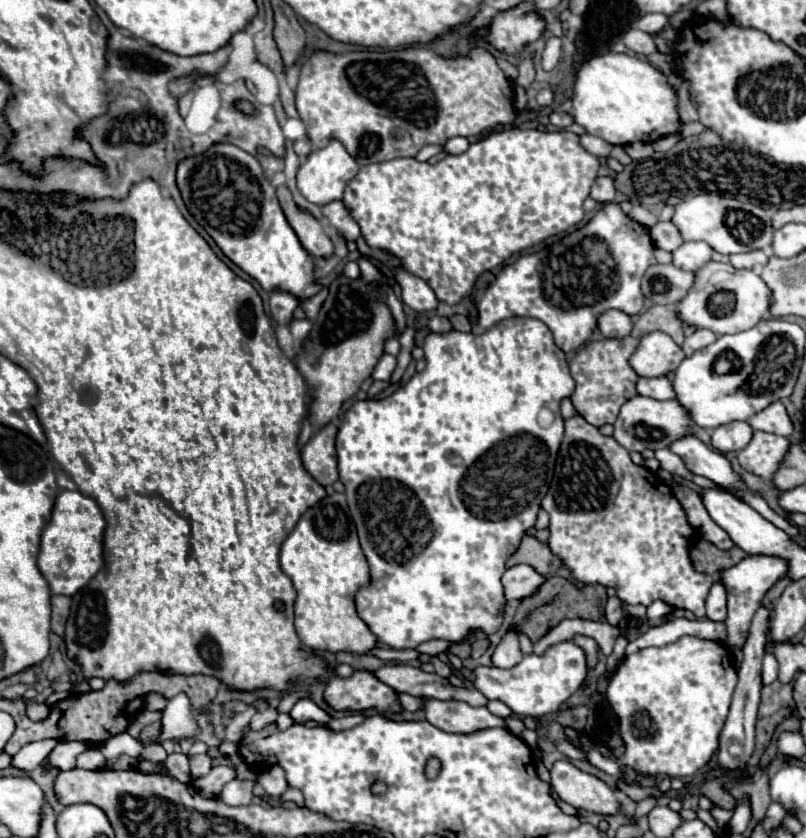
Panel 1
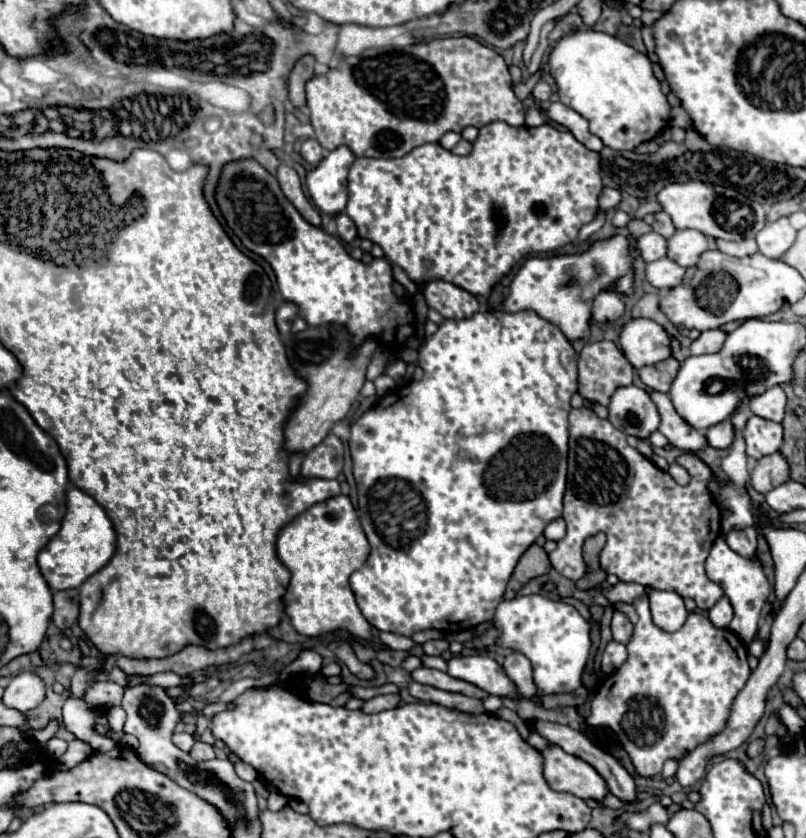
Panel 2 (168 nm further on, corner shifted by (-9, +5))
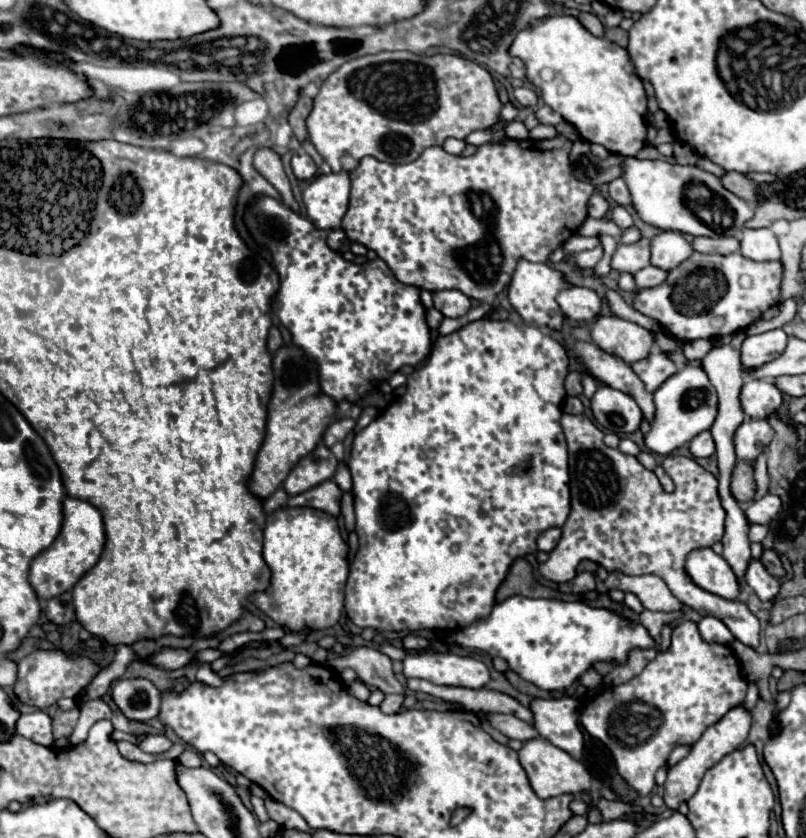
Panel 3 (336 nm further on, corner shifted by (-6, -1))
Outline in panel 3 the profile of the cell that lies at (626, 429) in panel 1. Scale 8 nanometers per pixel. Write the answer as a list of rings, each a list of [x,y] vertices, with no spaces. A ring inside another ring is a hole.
[[[598,386],[598,390],[590,398],[590,408],[592,408],[594,420],[606,432],[630,434],[640,428],[642,412],[638,404],[620,390]]]

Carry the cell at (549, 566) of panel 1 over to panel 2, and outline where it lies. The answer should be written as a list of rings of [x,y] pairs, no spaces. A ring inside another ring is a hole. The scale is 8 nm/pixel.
[[[531,544],[525,550],[525,554],[519,558],[519,564],[517,564],[517,568],[509,580],[505,598],[511,600],[517,594],[517,590],[521,590],[527,584],[527,580],[541,576],[541,574],[547,574],[549,570],[551,570],[551,562],[549,562],[549,556],[543,550],[543,546]]]

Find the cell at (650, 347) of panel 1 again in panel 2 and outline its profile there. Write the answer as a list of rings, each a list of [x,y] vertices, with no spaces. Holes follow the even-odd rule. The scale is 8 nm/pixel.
[[[629,320],[619,334],[619,346],[629,362],[639,370],[671,358],[671,336],[653,320]]]

